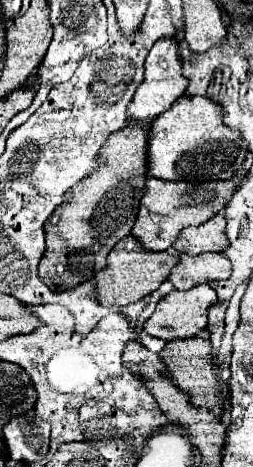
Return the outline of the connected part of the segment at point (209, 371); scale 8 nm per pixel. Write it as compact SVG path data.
M187 338L187 340L171 340L167 342L165 350L159 354L163 358L163 362L167 364L167 376L171 382L175 382L175 386L183 386L183 390L187 390L191 394L191 402L195 406L207 408L215 414L223 414L225 412L225 400L229 398L229 384L221 382L215 366L213 366L213 354L211 354L211 342L205 338Z

